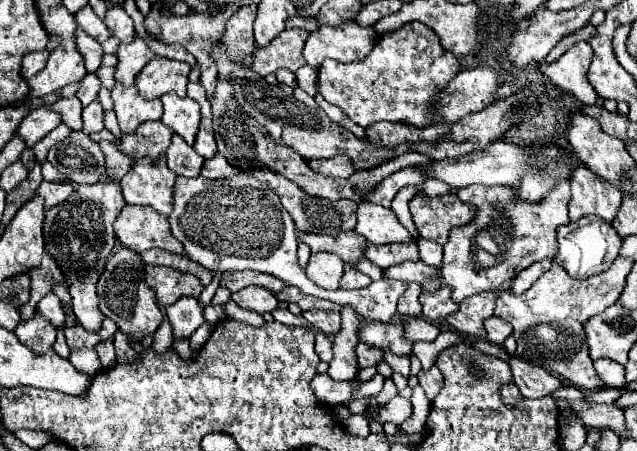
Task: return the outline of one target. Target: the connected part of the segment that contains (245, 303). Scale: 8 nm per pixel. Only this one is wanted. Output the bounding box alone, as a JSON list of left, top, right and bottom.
[231,287,277,315]

